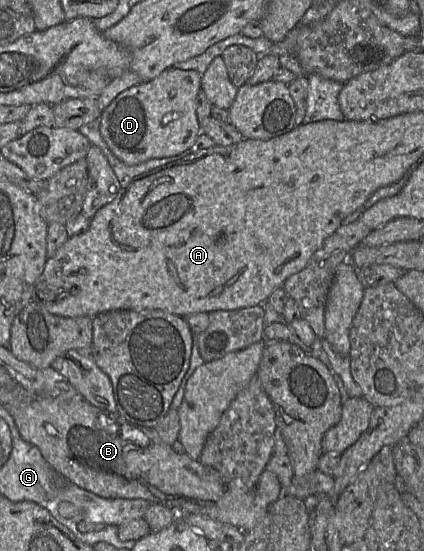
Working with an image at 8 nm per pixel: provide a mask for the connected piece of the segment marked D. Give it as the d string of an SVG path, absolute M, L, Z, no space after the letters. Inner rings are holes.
M171 67L116 96L102 111L99 122L101 136L111 152L125 164L135 165L189 149L202 132L196 113L201 76L196 70Z

